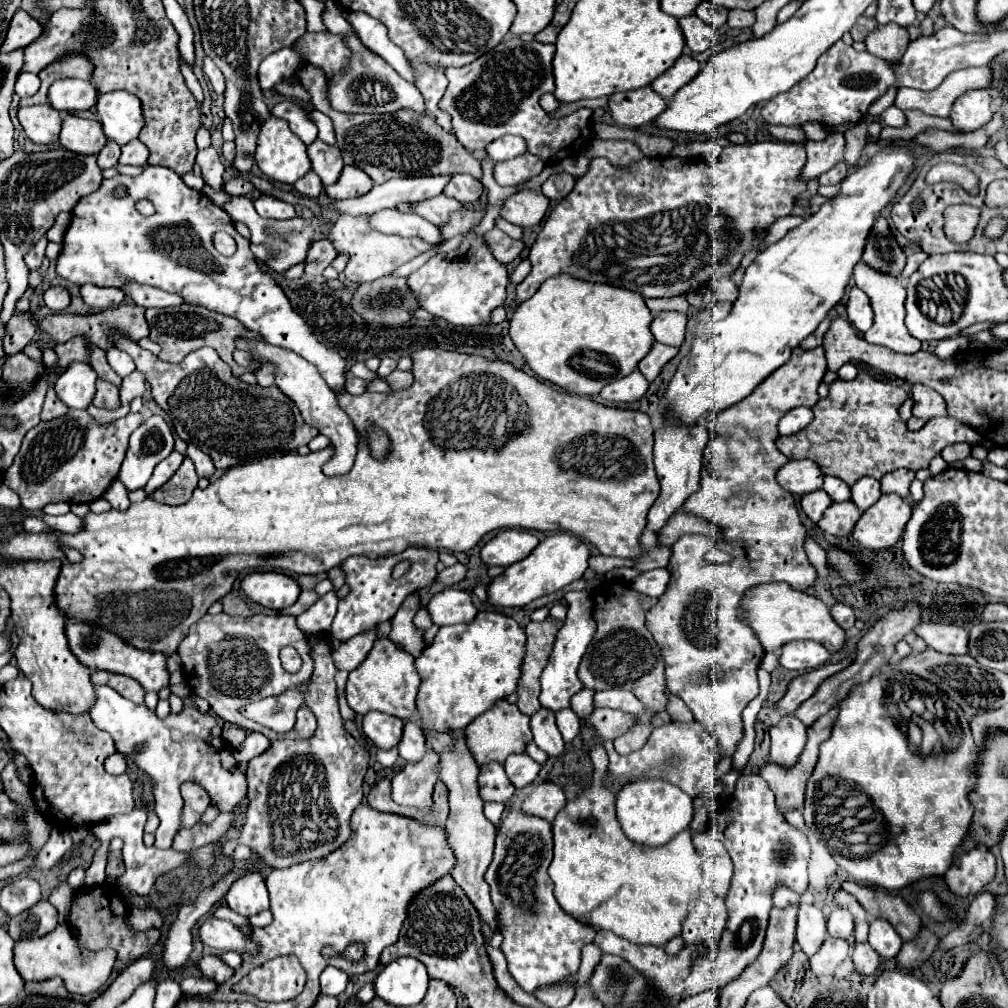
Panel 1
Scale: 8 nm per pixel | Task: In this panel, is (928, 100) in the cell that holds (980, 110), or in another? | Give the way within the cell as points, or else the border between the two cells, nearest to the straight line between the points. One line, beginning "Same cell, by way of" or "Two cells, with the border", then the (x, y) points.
Two cells, with the border (949, 118), (952, 107), (960, 97), (976, 89), (987, 89)

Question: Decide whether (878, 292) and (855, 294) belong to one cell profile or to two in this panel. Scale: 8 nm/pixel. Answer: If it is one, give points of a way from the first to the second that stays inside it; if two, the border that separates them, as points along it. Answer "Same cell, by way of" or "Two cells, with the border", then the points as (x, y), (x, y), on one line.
Two cells, with the border (856, 286), (868, 295), (874, 312), (874, 324), (871, 329), (868, 329), (863, 334)

